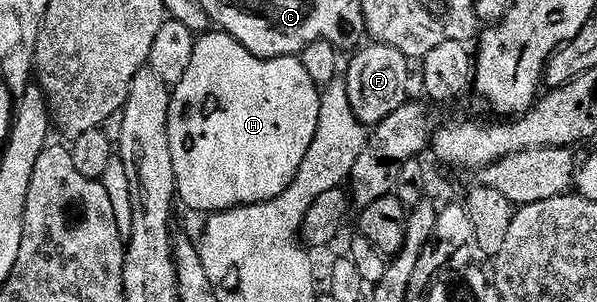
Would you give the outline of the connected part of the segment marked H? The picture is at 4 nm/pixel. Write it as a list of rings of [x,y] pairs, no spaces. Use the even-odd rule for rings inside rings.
[[[222,32],[211,33],[204,33],[196,41],[193,60],[189,60],[185,76],[171,91],[167,127],[178,201],[191,210],[218,212],[268,202],[293,184],[293,176],[297,176],[313,136],[317,136],[321,90],[298,57],[258,58],[236,38]]]

